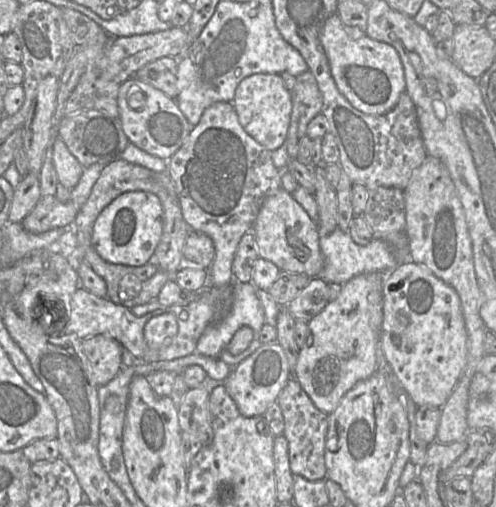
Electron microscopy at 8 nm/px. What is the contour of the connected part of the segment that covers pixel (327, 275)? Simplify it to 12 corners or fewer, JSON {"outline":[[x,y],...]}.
{"outline":[[338,227],[320,236],[317,277],[343,285],[398,266],[384,241],[361,246]]}

